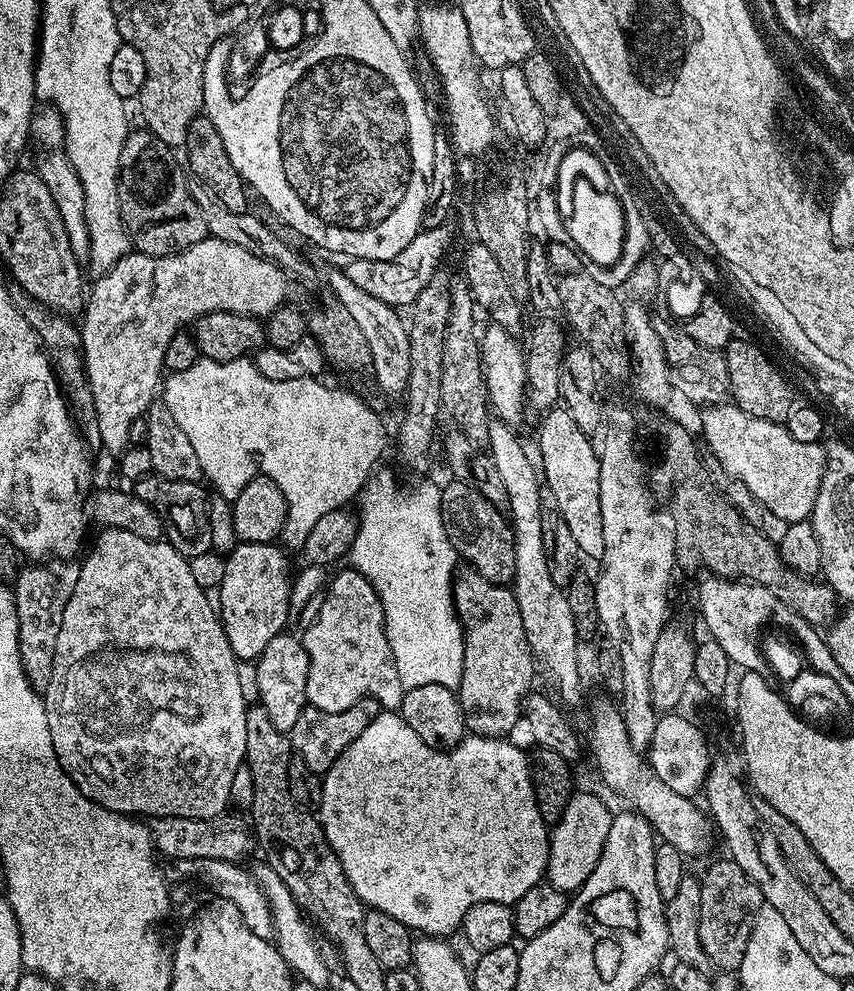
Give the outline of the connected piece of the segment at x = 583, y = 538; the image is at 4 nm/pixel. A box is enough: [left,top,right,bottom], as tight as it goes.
[538,406,604,562]

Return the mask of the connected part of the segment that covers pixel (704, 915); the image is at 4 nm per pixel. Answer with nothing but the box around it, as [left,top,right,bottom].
[699,858,763,971]

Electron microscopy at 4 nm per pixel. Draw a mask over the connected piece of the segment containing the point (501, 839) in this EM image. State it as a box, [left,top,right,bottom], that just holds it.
[318,710,549,938]

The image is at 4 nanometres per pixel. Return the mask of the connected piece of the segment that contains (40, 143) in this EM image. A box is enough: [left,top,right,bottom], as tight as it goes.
[31,106,90,258]

